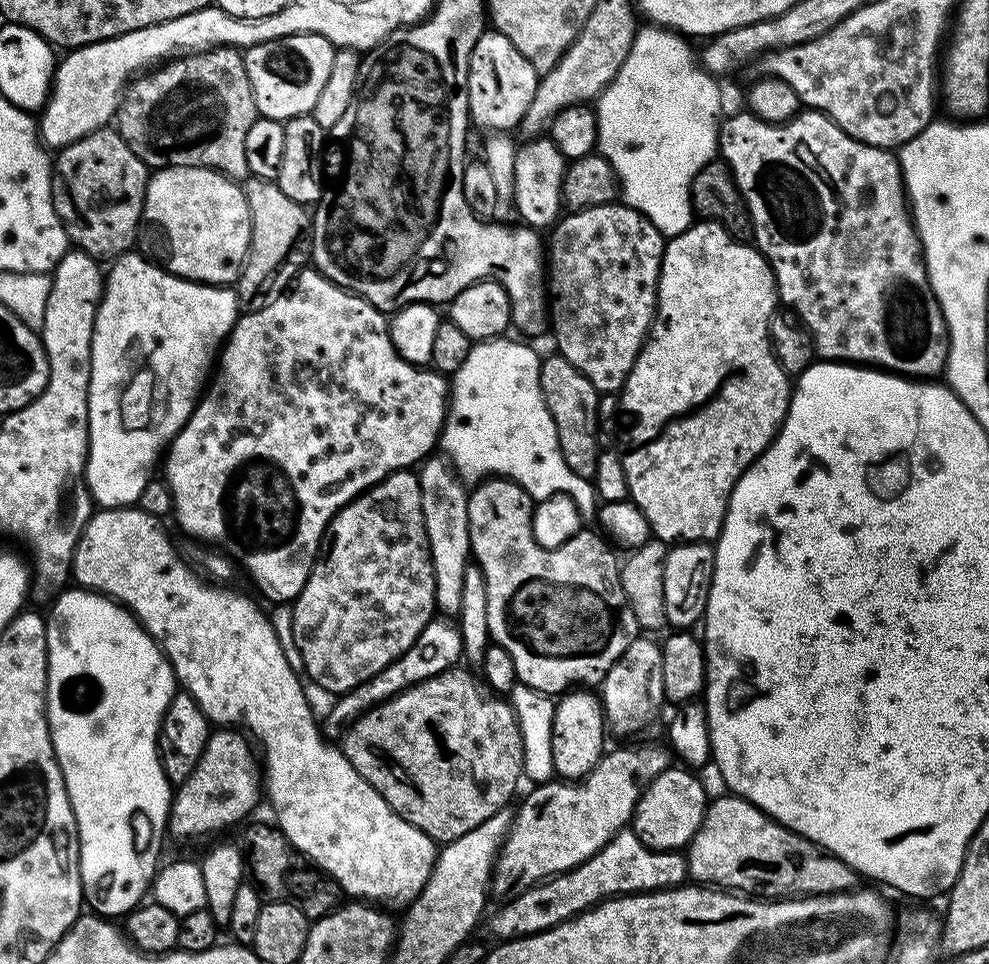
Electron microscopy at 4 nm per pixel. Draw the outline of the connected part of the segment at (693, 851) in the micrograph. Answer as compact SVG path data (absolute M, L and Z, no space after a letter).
M723 794L711 801L704 810L704 817L686 849L686 872L693 881L704 886L715 886L720 890L739 890L744 894L759 894L764 898L807 898L844 894L858 880L857 873L846 862L802 838L797 832L783 828L761 808L755 808L749 800L740 796Z

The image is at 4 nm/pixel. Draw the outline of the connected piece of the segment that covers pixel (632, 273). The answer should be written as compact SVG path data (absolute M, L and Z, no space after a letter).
M623 202L584 208L580 212L569 211L567 215L551 229L551 232L553 232L552 248L550 244L550 271L546 276L546 287L550 301L550 332L551 335L556 335L555 351L567 358L576 367L577 371L592 383L592 387L596 389L597 393L613 392L613 394L616 394L623 389L626 378L638 358L640 347L643 346L647 337L648 329L652 326L652 319L656 316L656 287L660 281L660 265L664 262L666 238L644 215L638 210L629 208Z

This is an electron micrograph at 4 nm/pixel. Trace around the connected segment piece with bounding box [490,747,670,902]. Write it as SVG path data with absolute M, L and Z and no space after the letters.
M667 747L664 748L616 748L613 752L611 749L605 751L604 755L601 756L600 761L593 766L592 771L579 782L549 782L535 785L535 787L532 788L533 792L521 802L520 809L515 809L512 823L508 830L508 835L505 836L504 843L500 846L500 851L496 857L496 863L492 869L492 875L490 877L491 899L494 898L500 900L499 902L507 902L514 898L518 898L526 889L532 888L534 885L551 877L559 876L568 872L572 868L578 867L582 862L586 862L599 848L606 846L612 839L614 839L619 832L625 831L625 829L629 827L632 819L632 811L635 810L636 803L640 801L640 795L644 792L645 788L647 788L650 781L654 778L658 778L658 774L662 774L668 769L668 767L670 767L670 752Z

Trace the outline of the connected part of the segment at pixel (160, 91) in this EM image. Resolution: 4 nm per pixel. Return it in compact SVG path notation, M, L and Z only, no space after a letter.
M219 46L173 59L133 79L127 85L120 106L116 109L114 127L126 146L130 146L130 150L134 150L134 154L138 154L140 161L147 164L149 169L164 168L164 156L168 152L172 164L178 160L178 166L213 168L215 172L222 172L240 182L249 175L246 130L250 130L250 122L255 122L257 118L256 103L243 55L235 48Z

